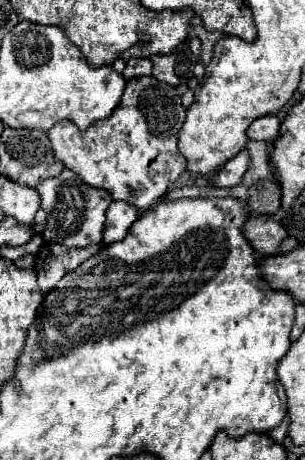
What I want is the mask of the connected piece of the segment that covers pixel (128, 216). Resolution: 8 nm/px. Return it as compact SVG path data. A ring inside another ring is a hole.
M112 202L106 210L106 224L104 224L104 240L102 244L112 244L118 240L124 240L128 228L138 218L138 208L122 202Z

